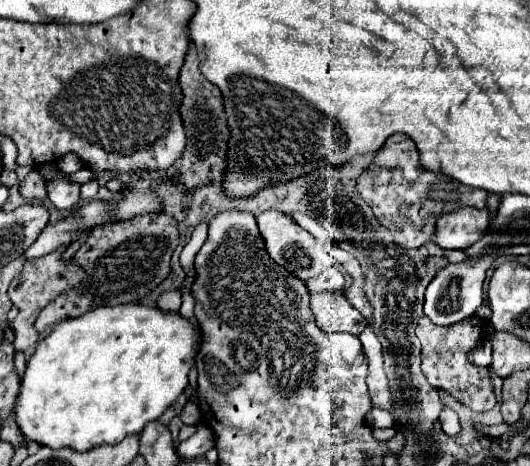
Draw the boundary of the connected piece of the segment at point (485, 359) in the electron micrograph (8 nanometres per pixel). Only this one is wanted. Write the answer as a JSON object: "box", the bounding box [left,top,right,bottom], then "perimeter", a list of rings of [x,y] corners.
{"box":[469,342,493,368],"perimeter":[[[481,342],[481,344],[475,346],[475,350],[471,350],[471,354],[469,354],[471,364],[481,366],[481,368],[489,366],[489,364],[491,364],[491,352],[493,352],[491,346],[485,346],[485,342]]]}

